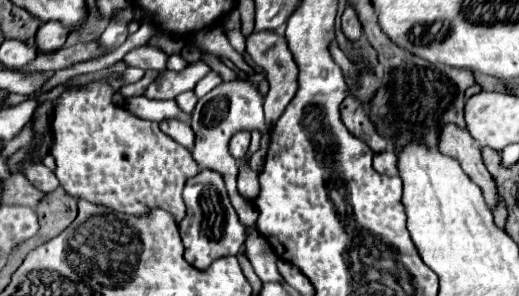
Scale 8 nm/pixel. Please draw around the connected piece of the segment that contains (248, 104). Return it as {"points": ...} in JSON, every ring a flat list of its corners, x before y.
{"points":[[230,80,230,82,222,82,220,86,216,86,214,90,210,90,204,98,198,100,192,118,190,118,190,126,196,134,196,144,192,148,192,156,198,162,200,168,212,168,218,170,224,176,232,206,238,212,240,222,246,228,252,228,256,222,256,208,238,194,236,190,236,176,238,176,238,162,232,158,232,154,228,154,228,142,230,138,240,132,240,130,258,130,258,132,266,132,266,124,264,124,264,112,262,112,262,94,258,92,258,88,246,80]]}

